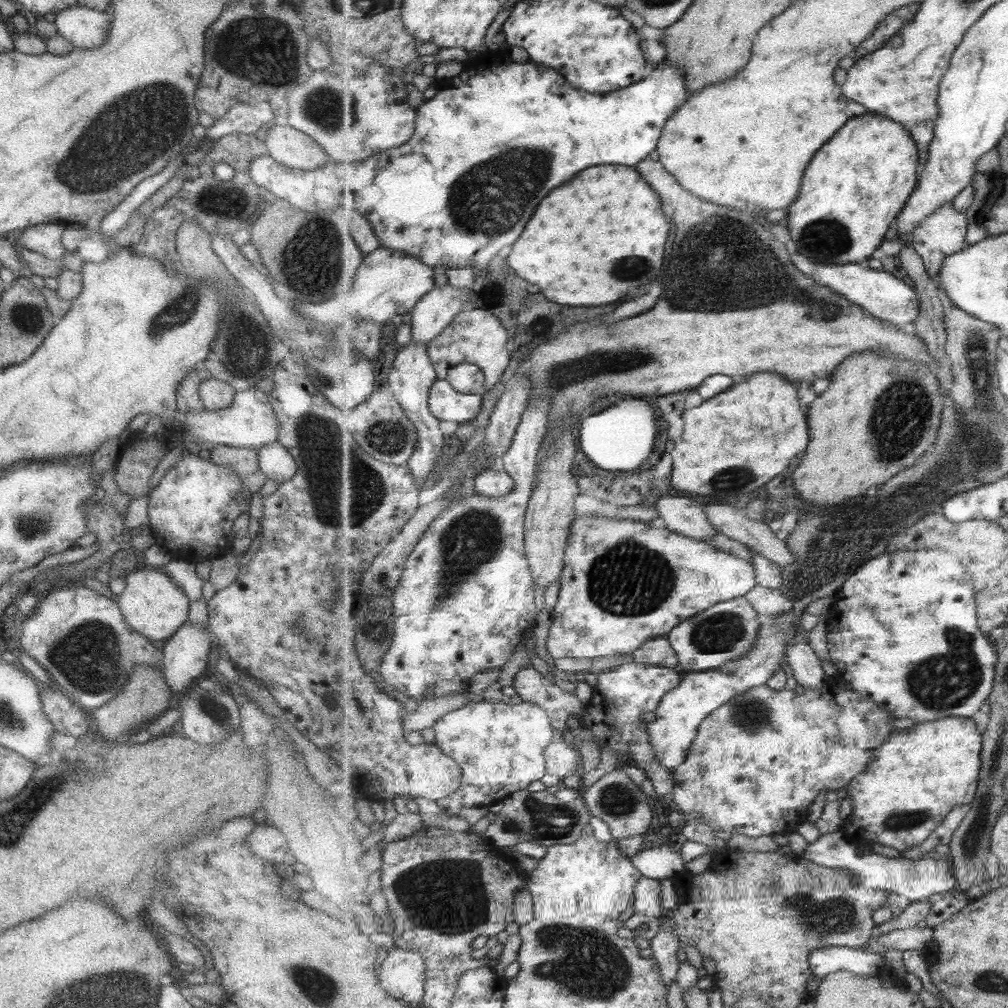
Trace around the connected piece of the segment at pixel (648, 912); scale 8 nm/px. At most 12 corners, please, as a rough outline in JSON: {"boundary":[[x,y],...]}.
{"boundary":[[641,877],[634,890],[634,912],[661,918],[662,884]]}

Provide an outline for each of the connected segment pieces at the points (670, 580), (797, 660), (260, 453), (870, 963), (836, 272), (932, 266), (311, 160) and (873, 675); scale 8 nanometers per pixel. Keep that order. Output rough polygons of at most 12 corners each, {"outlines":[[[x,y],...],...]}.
{"outlines":[[[648,519],[574,520],[554,660],[634,653],[745,597],[748,560]],[[804,635],[790,640],[788,660],[806,691],[824,688],[826,670]],[[277,442],[256,453],[259,470],[277,485],[296,471],[293,457]],[[827,947],[809,963],[821,981],[847,970],[875,976],[885,958],[865,948]],[[793,254],[809,279],[897,327],[914,324],[916,289],[859,264]],[[953,202],[919,224],[911,247],[944,288],[945,259],[965,249],[965,213]],[[271,125],[266,154],[289,168],[313,170],[331,162],[309,135]],[[943,549],[883,553],[829,609],[832,663],[914,724],[971,718],[999,659]]]}

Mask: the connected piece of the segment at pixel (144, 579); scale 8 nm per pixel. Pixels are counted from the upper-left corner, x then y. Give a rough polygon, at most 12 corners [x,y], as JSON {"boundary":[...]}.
{"boundary":[[161,569],[135,570],[118,596],[125,622],[168,639],[190,600]]}

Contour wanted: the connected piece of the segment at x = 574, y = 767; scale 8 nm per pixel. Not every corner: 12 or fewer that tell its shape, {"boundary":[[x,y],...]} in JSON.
{"boundary":[[559,734],[545,750],[546,774],[579,772],[578,750]]}

